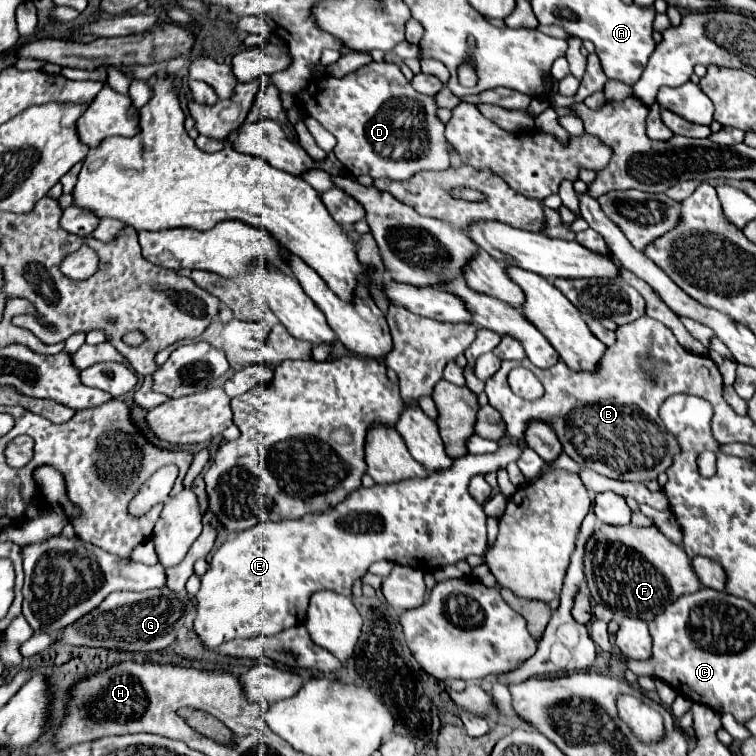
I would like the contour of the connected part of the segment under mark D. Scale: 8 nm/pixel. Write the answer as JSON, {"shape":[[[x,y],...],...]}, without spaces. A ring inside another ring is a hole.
{"shape":[[[369,62],[355,72],[349,72],[343,78],[333,78],[329,74],[317,76],[309,82],[305,90],[295,94],[297,104],[305,108],[325,130],[337,138],[335,156],[353,176],[369,174],[371,178],[391,178],[407,180],[419,170],[447,170],[449,152],[445,140],[445,124],[437,118],[437,106],[431,96],[423,96],[413,90],[407,78],[401,74],[397,64],[391,62]]]}

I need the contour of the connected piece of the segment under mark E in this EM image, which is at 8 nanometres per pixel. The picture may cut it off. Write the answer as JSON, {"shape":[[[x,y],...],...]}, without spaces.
{"shape":[[[505,444],[495,454],[467,454],[453,460],[453,466],[449,470],[441,470],[441,474],[429,474],[423,480],[415,478],[399,484],[375,484],[371,488],[361,486],[345,496],[345,500],[333,510],[305,514],[299,520],[261,522],[249,530],[237,532],[215,550],[207,572],[201,576],[193,632],[209,650],[215,650],[223,642],[235,638],[271,636],[295,624],[303,624],[309,598],[317,590],[333,590],[337,594],[351,596],[353,582],[361,578],[377,560],[389,560],[401,566],[431,572],[465,560],[469,554],[483,556],[487,550],[487,516],[483,506],[469,496],[467,484],[471,476],[497,472],[499,466],[507,466],[511,460],[517,460],[521,452],[523,450],[519,446]]]}

